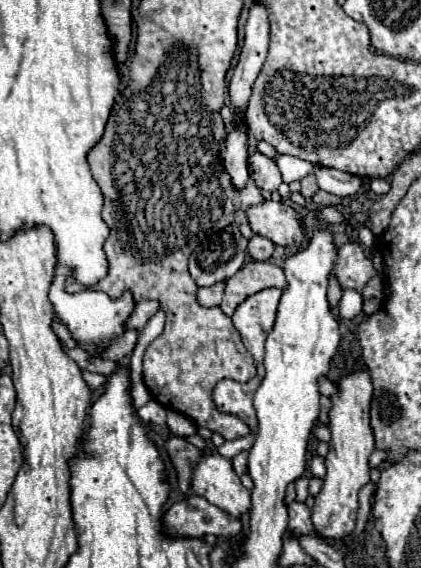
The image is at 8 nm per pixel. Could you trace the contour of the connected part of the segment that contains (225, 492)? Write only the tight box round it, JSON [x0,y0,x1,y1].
[191,452,251,518]

